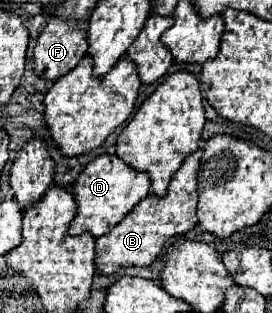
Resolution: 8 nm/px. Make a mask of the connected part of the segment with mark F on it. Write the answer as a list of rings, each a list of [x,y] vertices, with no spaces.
[[[51,17],[47,27],[37,39],[37,45],[33,49],[33,71],[35,75],[45,83],[55,83],[61,75],[69,73],[85,55],[87,55],[87,39],[85,39],[85,27],[87,21],[61,21],[59,17]]]

